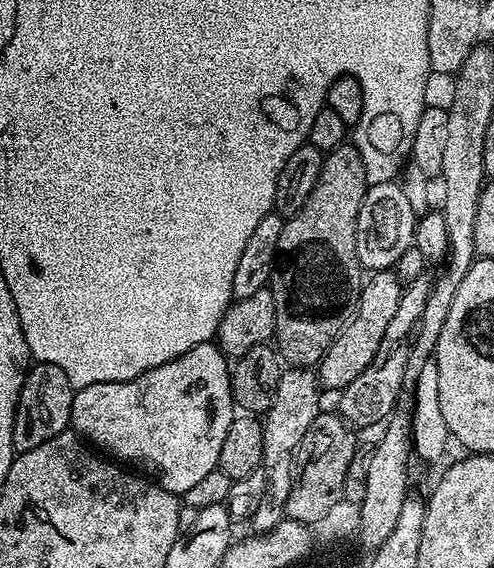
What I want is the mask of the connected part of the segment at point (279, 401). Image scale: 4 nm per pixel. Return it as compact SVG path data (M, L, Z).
M313 371L282 372L271 407L263 414L263 455L265 456L263 469L265 473L266 471L269 473L278 472L277 477L281 480L281 485L272 486L270 484L266 488L265 500L256 508L251 518L251 525L257 528L254 530L258 534L266 533L268 529L275 528L283 519L289 492L293 490L295 484L293 456L296 455L297 448L299 450L302 448L307 431L322 408L322 390L319 388L318 381L319 378Z

